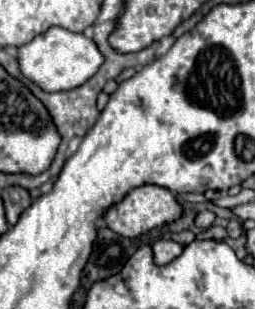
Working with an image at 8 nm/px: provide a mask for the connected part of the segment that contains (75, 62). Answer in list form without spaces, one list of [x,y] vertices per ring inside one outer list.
[[[51,27],[49,31],[35,37],[31,43],[19,49],[19,67],[21,73],[37,83],[43,91],[69,91],[83,85],[91,79],[101,63],[105,61],[103,53],[97,49],[93,39],[87,39],[83,33],[73,33],[63,27]]]

